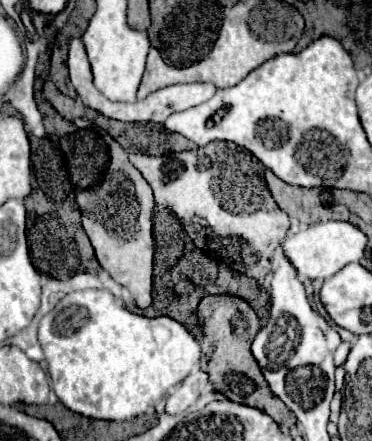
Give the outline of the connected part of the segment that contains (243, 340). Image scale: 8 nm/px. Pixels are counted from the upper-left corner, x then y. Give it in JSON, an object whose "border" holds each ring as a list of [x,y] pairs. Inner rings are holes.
{"border":[[[208,295],[200,301],[196,313],[198,313],[198,323],[202,327],[202,333],[206,335],[208,343],[212,345],[210,353],[202,357],[202,369],[208,373],[214,391],[220,391],[230,401],[262,409],[278,425],[288,423],[290,411],[276,395],[272,395],[272,391],[268,389],[268,383],[262,377],[262,371],[260,371],[256,359],[250,353],[254,335],[260,329],[260,321],[254,313],[254,309],[240,297]]]}

